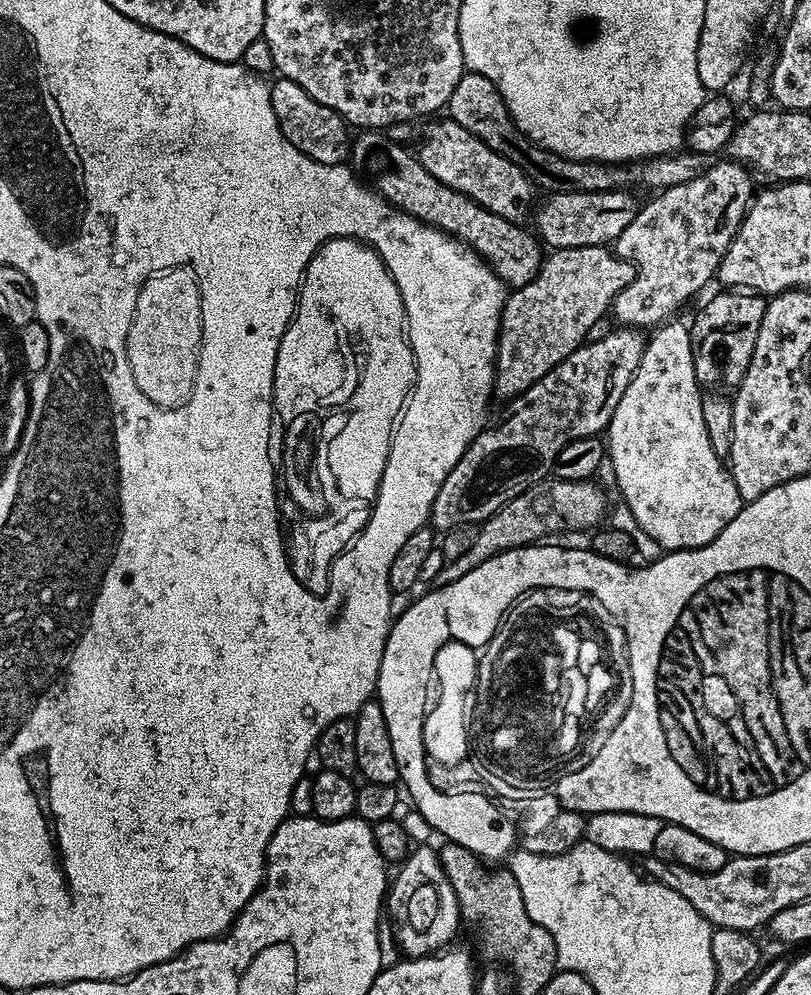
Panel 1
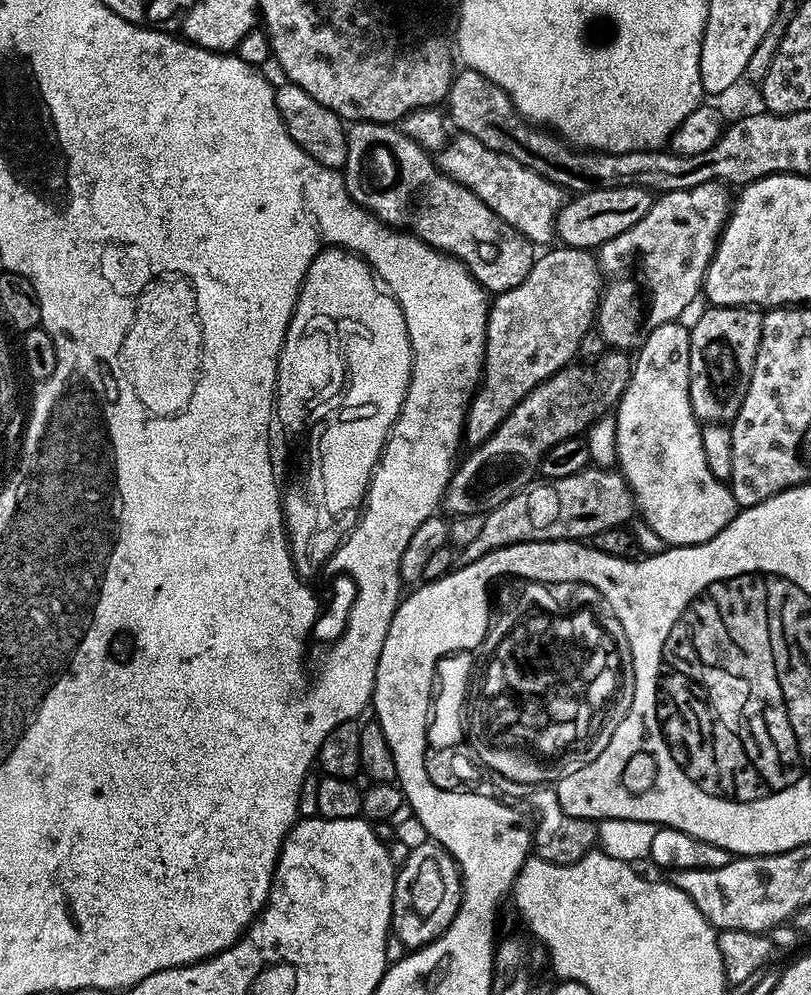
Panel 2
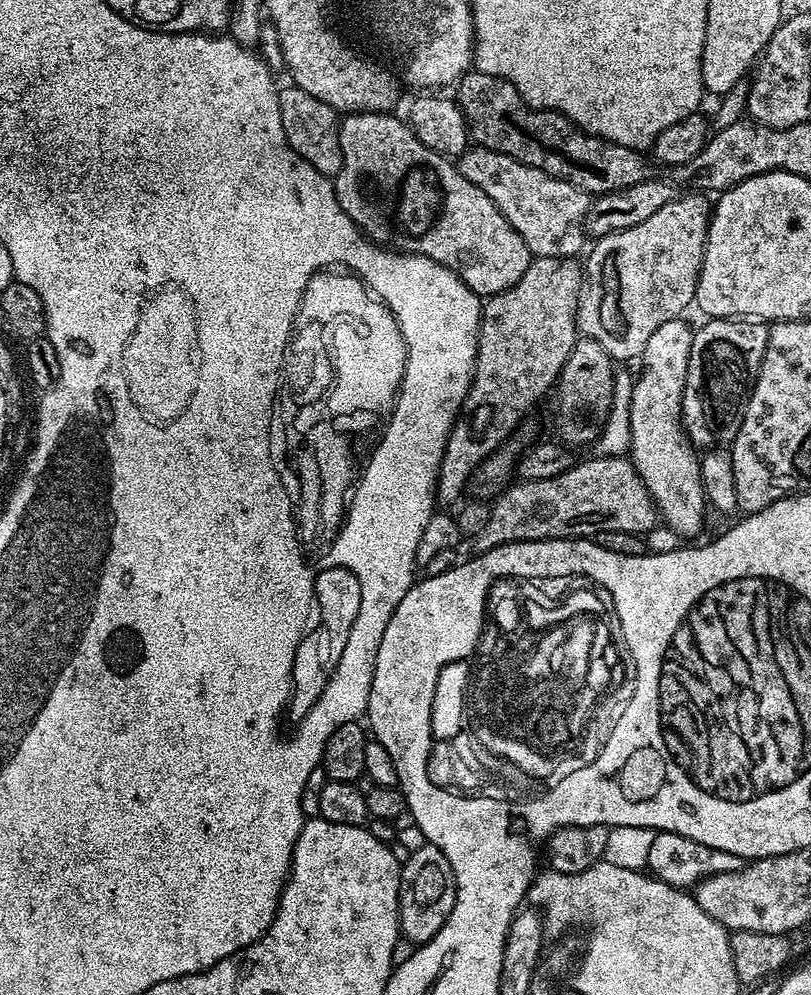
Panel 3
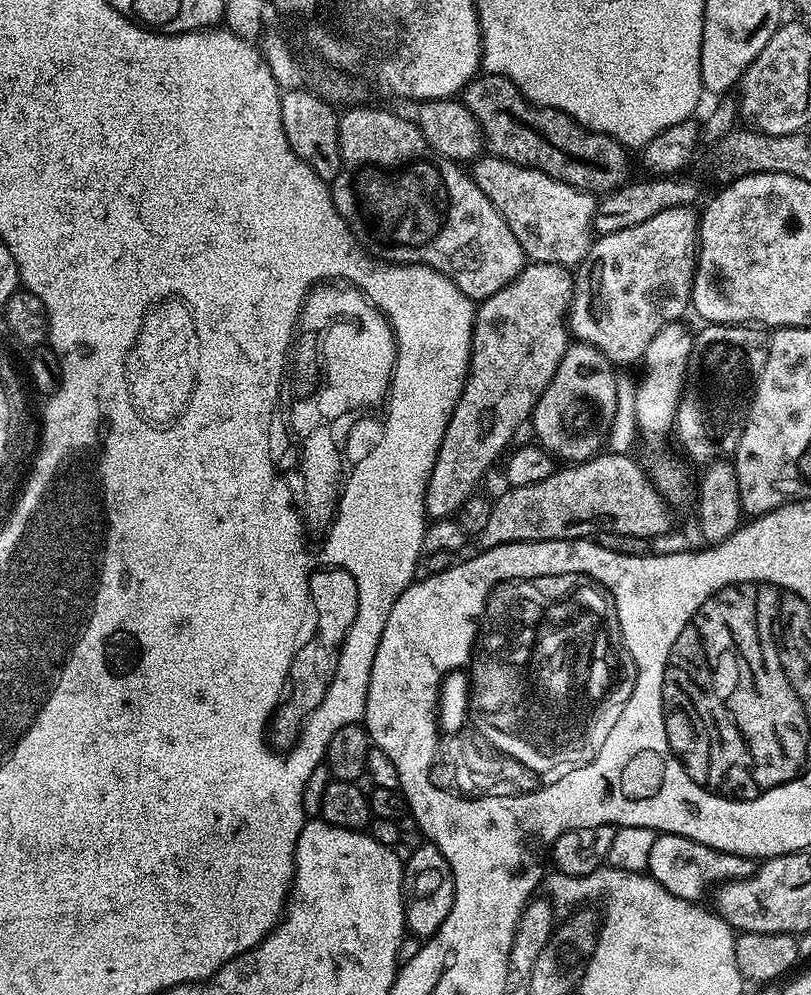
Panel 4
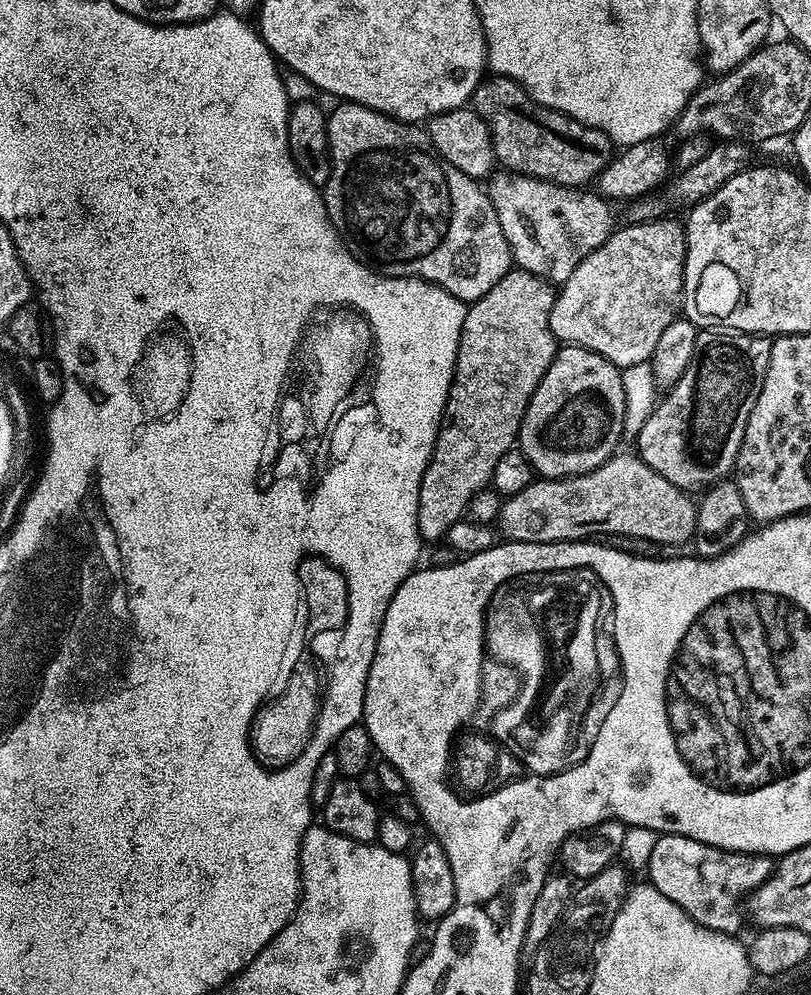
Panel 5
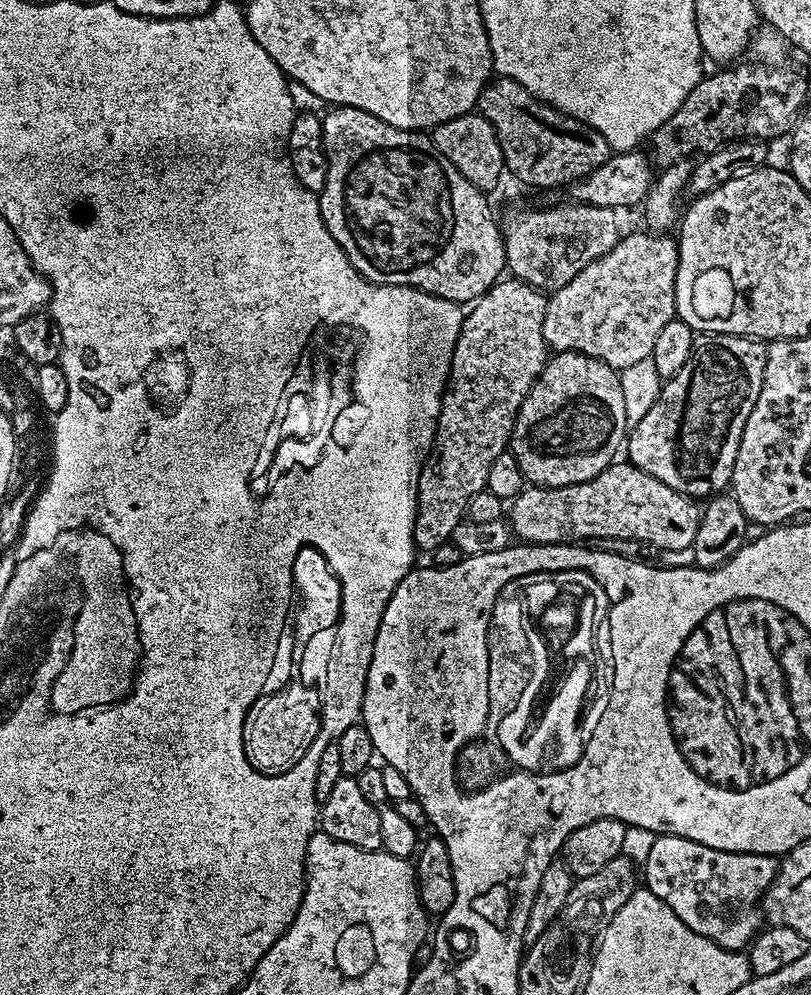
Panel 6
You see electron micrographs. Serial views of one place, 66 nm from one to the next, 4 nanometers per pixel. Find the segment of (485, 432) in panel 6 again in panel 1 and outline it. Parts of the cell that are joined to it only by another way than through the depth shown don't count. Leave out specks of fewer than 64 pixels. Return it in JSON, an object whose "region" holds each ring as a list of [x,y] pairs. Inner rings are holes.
{"region":[[[608,246],[549,251],[534,279],[505,299],[500,335],[496,337],[495,395],[518,397],[538,378],[554,370],[558,362],[587,341],[590,326],[609,315],[616,295],[626,290],[635,277],[635,266]]]}

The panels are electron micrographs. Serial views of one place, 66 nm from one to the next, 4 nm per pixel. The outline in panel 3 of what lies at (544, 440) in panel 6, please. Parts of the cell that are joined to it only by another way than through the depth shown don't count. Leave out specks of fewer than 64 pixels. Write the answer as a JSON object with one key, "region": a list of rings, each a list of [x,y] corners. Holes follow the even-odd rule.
{"region":[[[587,338],[577,339],[570,358],[562,366],[556,377],[552,400],[552,424],[556,427],[555,439],[573,450],[580,450],[583,444],[591,445],[604,429],[610,414],[612,401],[612,373],[614,361],[598,346],[598,342]]]}

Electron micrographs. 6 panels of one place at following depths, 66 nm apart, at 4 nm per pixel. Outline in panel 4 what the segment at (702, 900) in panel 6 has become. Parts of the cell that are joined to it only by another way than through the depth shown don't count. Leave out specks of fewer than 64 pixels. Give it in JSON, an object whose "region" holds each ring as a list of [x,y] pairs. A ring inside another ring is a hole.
{"region":[[[657,835],[654,846],[650,850],[648,872],[670,894],[683,900],[699,901],[700,895],[711,884],[723,885],[730,880],[740,880],[744,876],[751,876],[758,867],[757,861],[750,856],[739,856],[733,852],[723,852],[705,844],[694,842],[685,836]]]}

